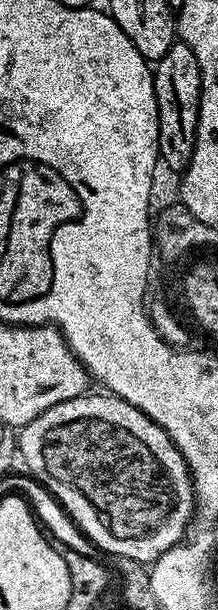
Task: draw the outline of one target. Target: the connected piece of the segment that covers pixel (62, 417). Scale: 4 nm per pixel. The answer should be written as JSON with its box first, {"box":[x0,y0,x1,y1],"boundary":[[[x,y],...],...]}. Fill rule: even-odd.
{"box":[18,394,196,566],"boundary":[[[85,394],[78,398],[70,398],[66,402],[58,402],[58,406],[50,406],[50,410],[40,412],[38,418],[25,424],[18,432],[18,448],[26,458],[26,466],[31,475],[36,475],[54,495],[60,499],[62,507],[68,511],[68,516],[101,548],[109,552],[113,558],[130,558],[145,566],[151,565],[166,550],[170,550],[175,544],[185,539],[184,531],[188,523],[194,520],[196,511],[196,490],[192,487],[192,474],[188,471],[188,463],[182,458],[178,446],[166,434],[162,426],[158,426],[142,410],[138,410],[130,402],[126,402],[121,396],[103,394],[104,396],[92,396]]]}

